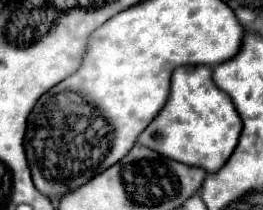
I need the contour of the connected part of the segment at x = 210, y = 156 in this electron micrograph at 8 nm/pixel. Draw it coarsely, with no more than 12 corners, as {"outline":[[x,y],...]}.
{"outline":[[184,65],[142,131],[160,155],[216,173],[242,119],[212,81]]}

